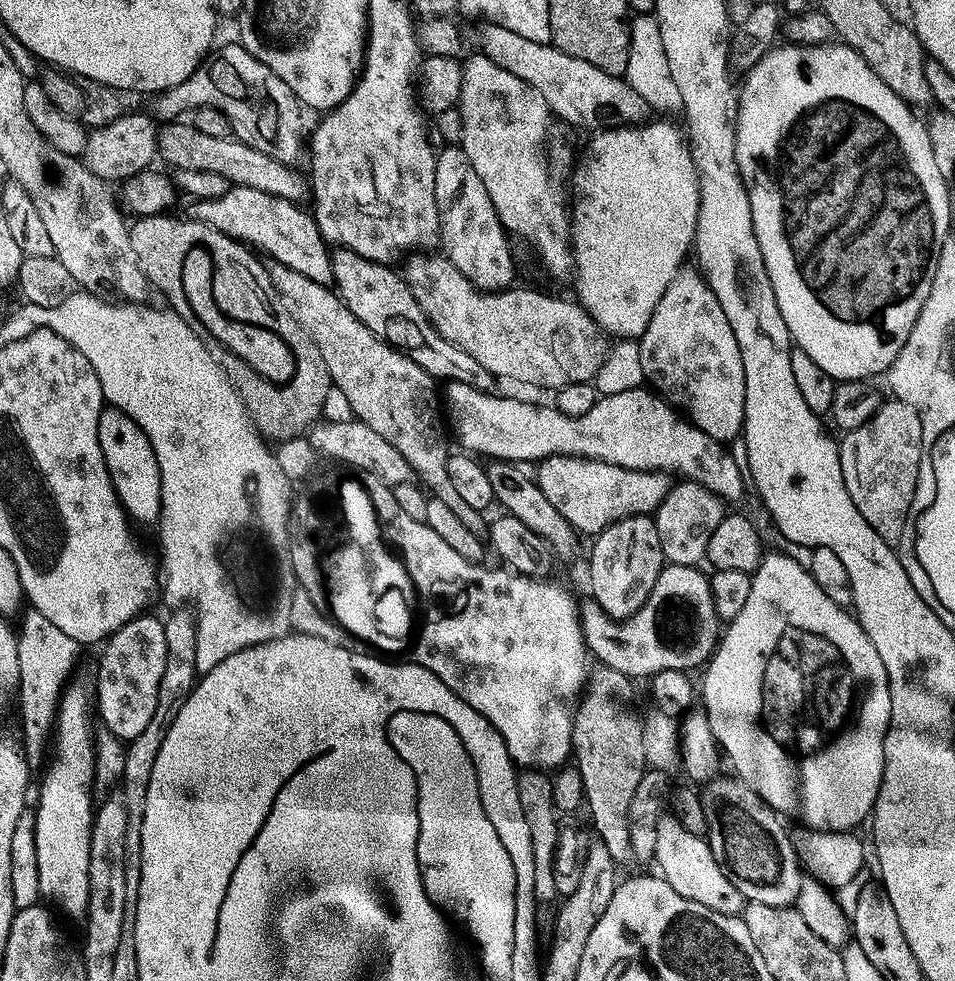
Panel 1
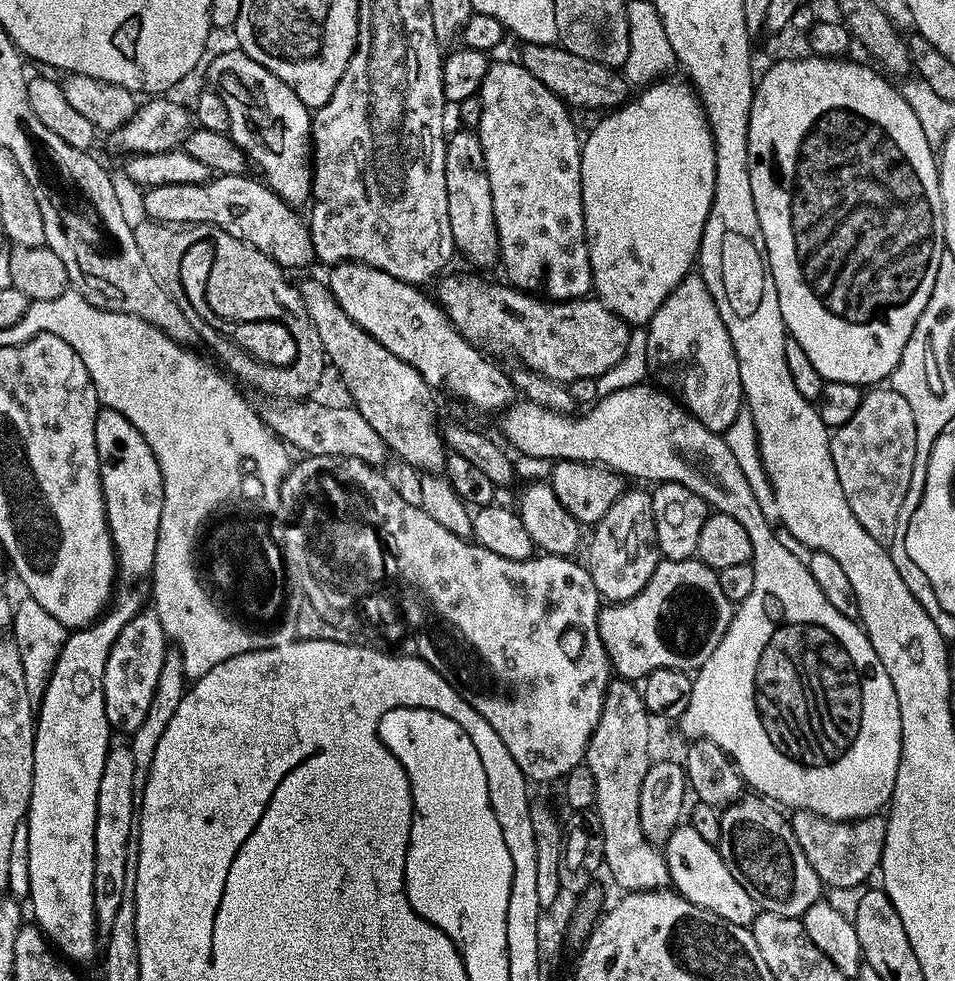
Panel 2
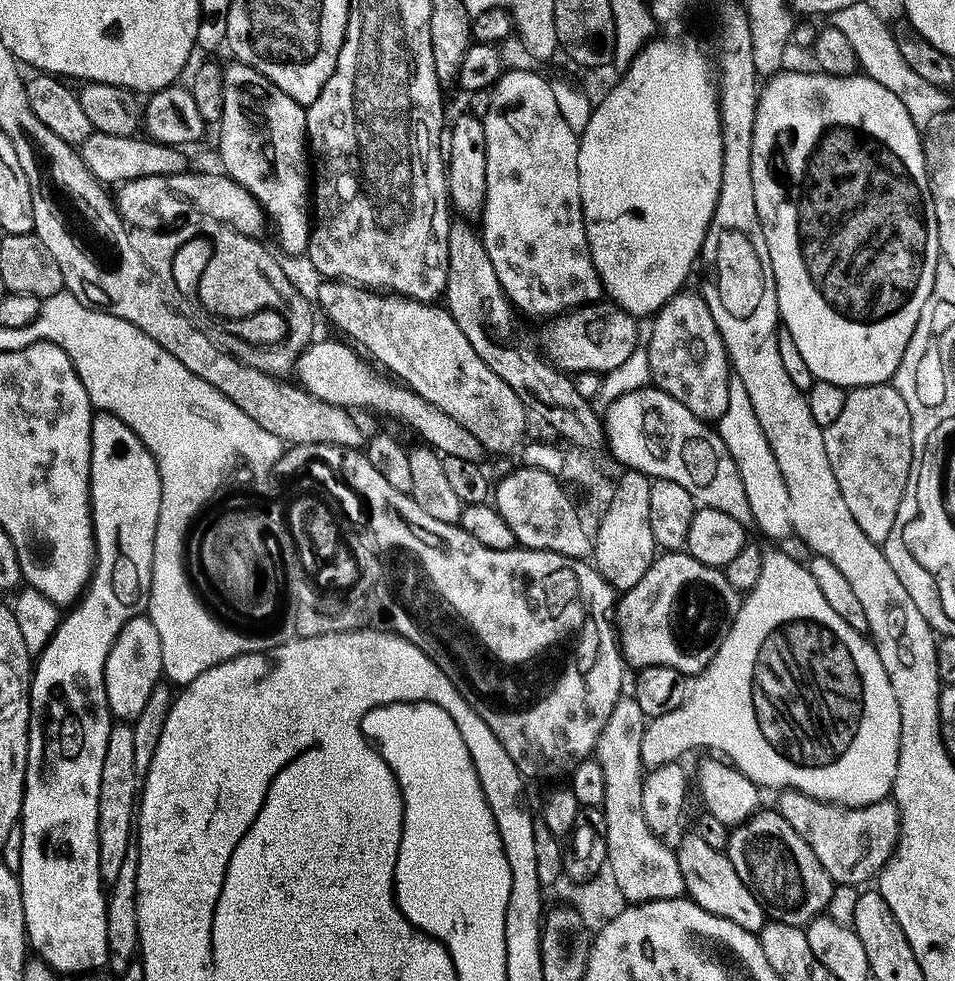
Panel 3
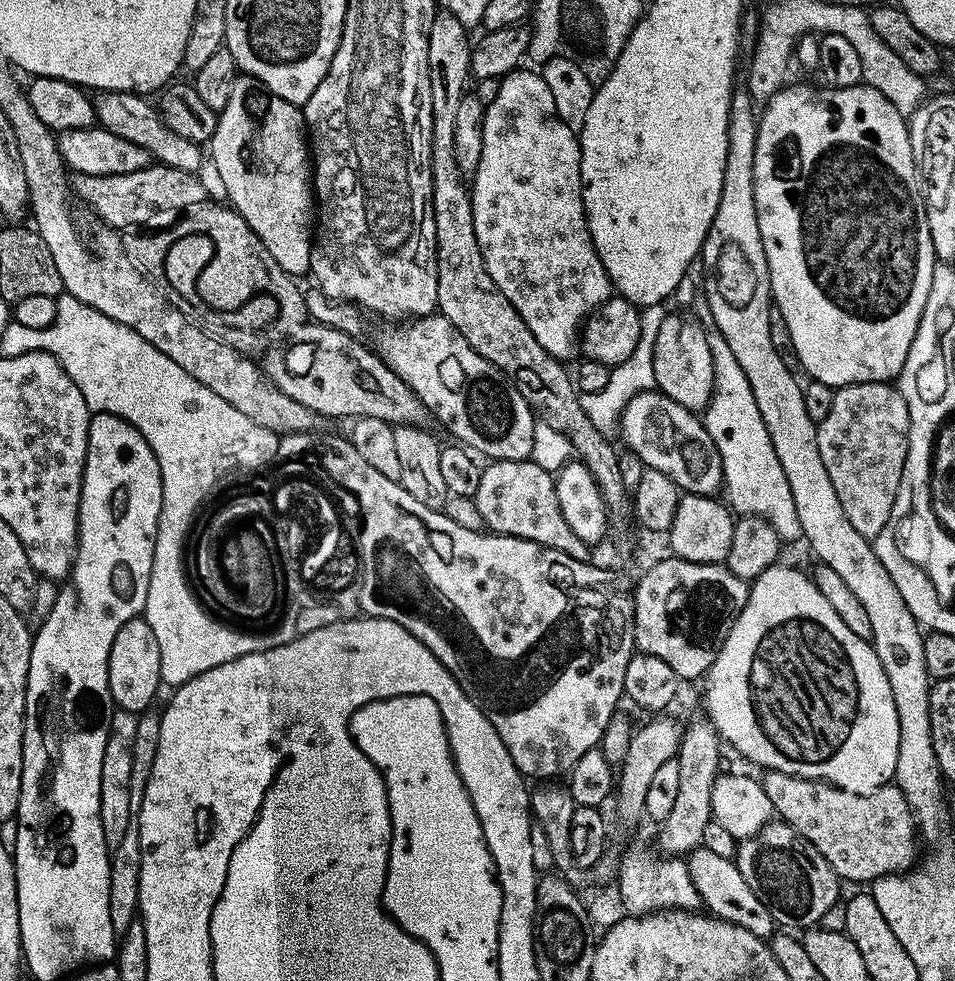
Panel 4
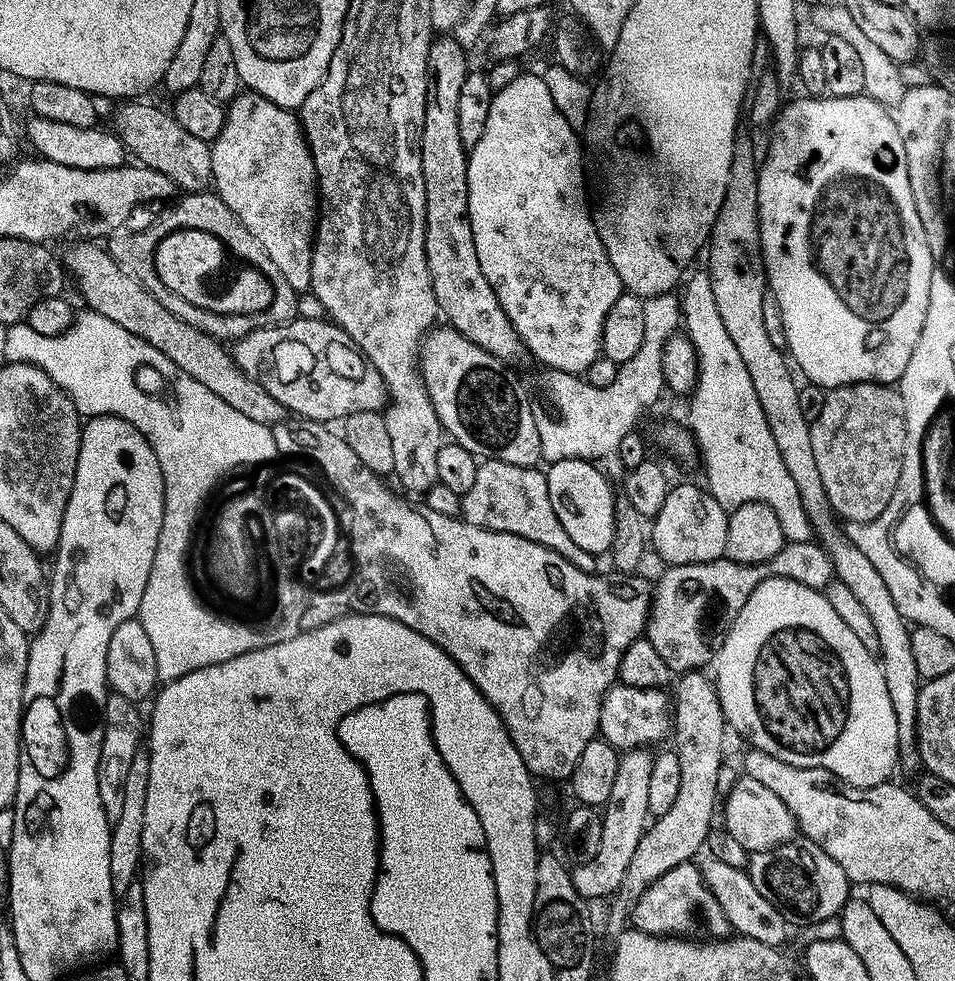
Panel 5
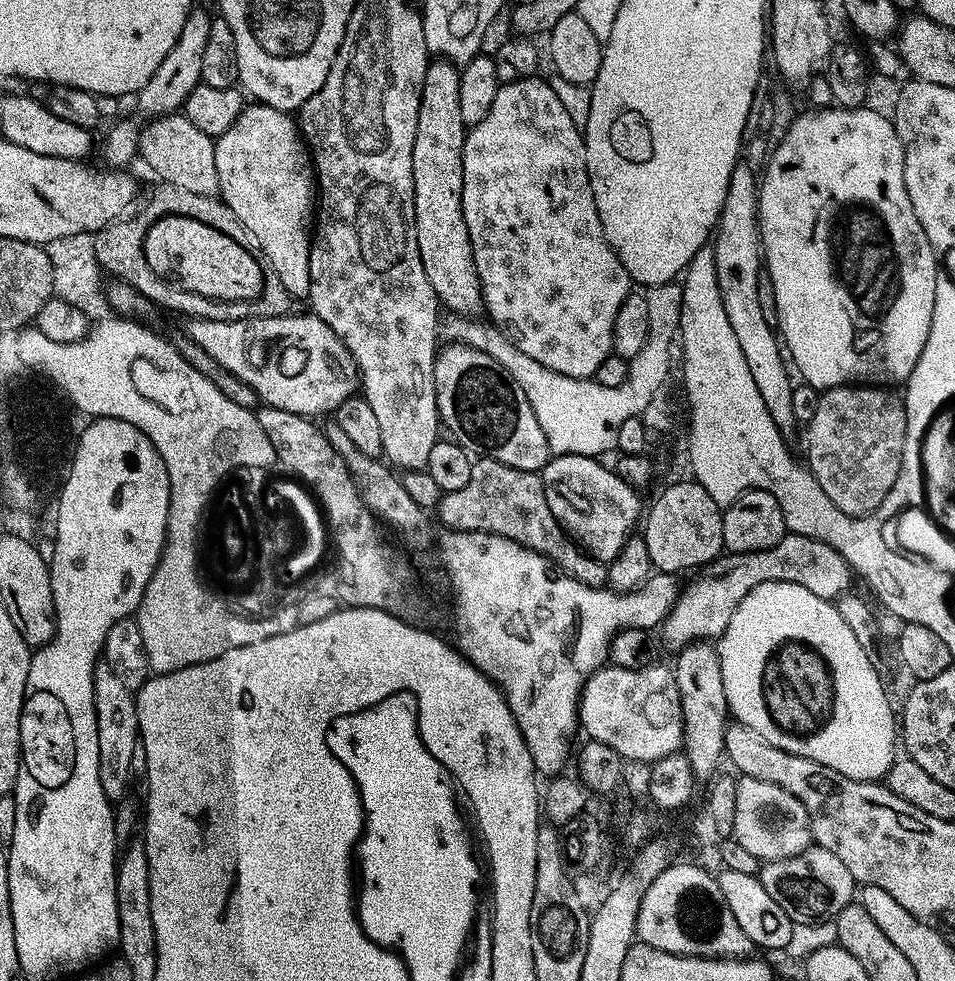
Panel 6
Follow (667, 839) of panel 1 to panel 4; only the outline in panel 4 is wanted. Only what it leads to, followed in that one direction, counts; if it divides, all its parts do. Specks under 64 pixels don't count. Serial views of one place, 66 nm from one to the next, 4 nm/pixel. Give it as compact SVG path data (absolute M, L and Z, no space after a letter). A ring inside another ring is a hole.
M701 846L687 853L686 863L690 870L690 880L698 890L701 903L706 908L708 906L707 911L716 919L742 926L742 930L750 930L750 934L761 938L771 937L777 931L778 925L773 920L770 910L766 910L766 905L760 901L758 894L750 890L735 860L721 858L720 855Z

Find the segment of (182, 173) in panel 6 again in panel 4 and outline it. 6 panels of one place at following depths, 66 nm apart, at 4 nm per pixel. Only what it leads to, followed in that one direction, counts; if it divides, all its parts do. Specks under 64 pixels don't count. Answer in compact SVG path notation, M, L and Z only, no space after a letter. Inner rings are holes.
M105 92L95 101L96 119L99 127L110 130L110 134L118 134L118 138L126 138L126 142L134 142L134 146L142 146L153 161L171 168L186 172L199 173L201 145L190 142L190 138L182 138L174 134L164 125L159 111L147 104L143 95L135 92Z

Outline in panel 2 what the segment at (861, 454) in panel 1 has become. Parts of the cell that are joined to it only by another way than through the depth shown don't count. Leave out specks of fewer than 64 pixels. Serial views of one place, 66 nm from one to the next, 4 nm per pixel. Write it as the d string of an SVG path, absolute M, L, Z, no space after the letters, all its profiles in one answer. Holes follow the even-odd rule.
M891 386L873 387L861 395L854 418L835 429L830 439L834 470L838 470L842 494L846 494L850 510L854 510L854 518L862 522L862 530L866 530L874 542L892 545L916 458L917 430L910 402Z

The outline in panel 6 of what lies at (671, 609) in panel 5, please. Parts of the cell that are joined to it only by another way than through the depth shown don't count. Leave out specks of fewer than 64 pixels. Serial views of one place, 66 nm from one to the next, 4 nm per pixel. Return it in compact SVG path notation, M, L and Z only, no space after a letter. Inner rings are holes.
M788 532L766 550L721 555L711 564L703 565L702 570L693 576L696 577L689 584L681 587L680 596L662 625L664 640L672 650L685 648L697 638L719 641L726 626L730 626L730 618L734 618L734 610L742 598L754 590L754 586L762 586L766 582L794 582L810 590L810 594L818 594L818 598L835 602L853 587L854 581L852 569L834 546L793 532Z

